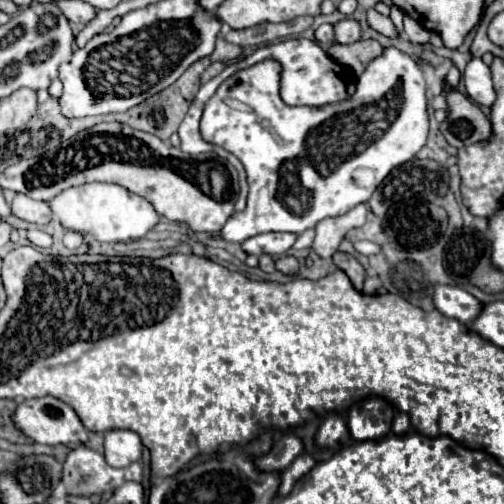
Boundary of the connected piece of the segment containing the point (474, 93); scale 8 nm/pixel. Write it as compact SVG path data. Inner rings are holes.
M472 60L466 66L466 70L462 74L462 80L464 80L464 88L466 88L468 96L476 104L486 106L486 108L492 106L492 102L496 100L496 92L492 88L490 68L482 60Z

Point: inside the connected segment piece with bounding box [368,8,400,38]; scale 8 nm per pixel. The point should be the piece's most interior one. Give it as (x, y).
(380, 23)

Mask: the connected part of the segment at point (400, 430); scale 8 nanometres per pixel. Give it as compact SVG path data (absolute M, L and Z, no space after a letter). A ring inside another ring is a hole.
M396 414L396 418L394 418L394 424L392 424L392 432L394 434L406 434L406 432L410 432L410 418L408 418L408 414Z

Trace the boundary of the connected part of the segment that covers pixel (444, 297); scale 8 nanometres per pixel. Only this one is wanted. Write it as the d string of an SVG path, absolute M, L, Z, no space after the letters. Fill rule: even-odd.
M434 284L432 294L434 306L448 318L456 318L460 322L474 320L482 308L482 304L464 288L448 286L448 284Z

